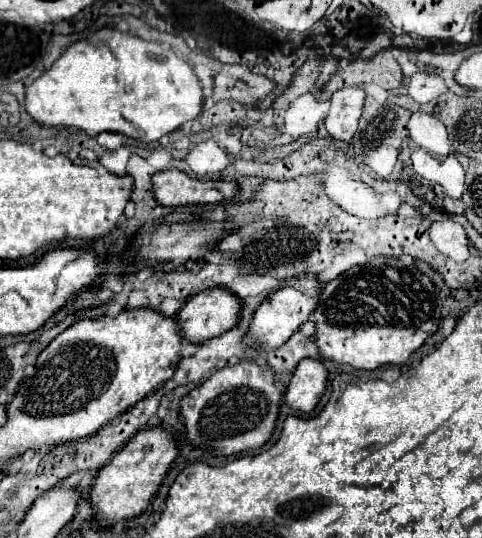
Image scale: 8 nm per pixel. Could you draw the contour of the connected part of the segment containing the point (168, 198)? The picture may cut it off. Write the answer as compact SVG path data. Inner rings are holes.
M169 167L165 171L159 171L153 175L153 197L157 203L167 205L167 207L177 207L177 205L205 205L205 203L219 203L223 199L231 201L237 193L237 185L229 181L207 181L207 179L195 179L185 175L183 171Z

